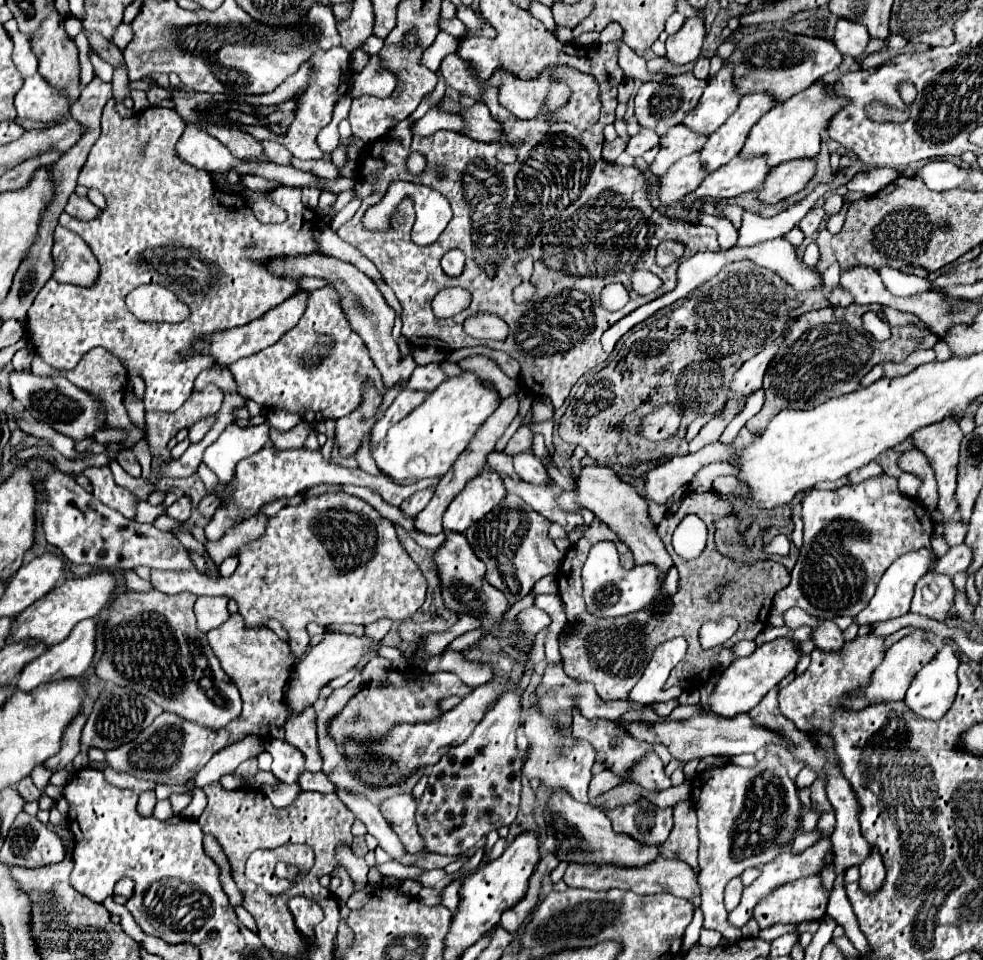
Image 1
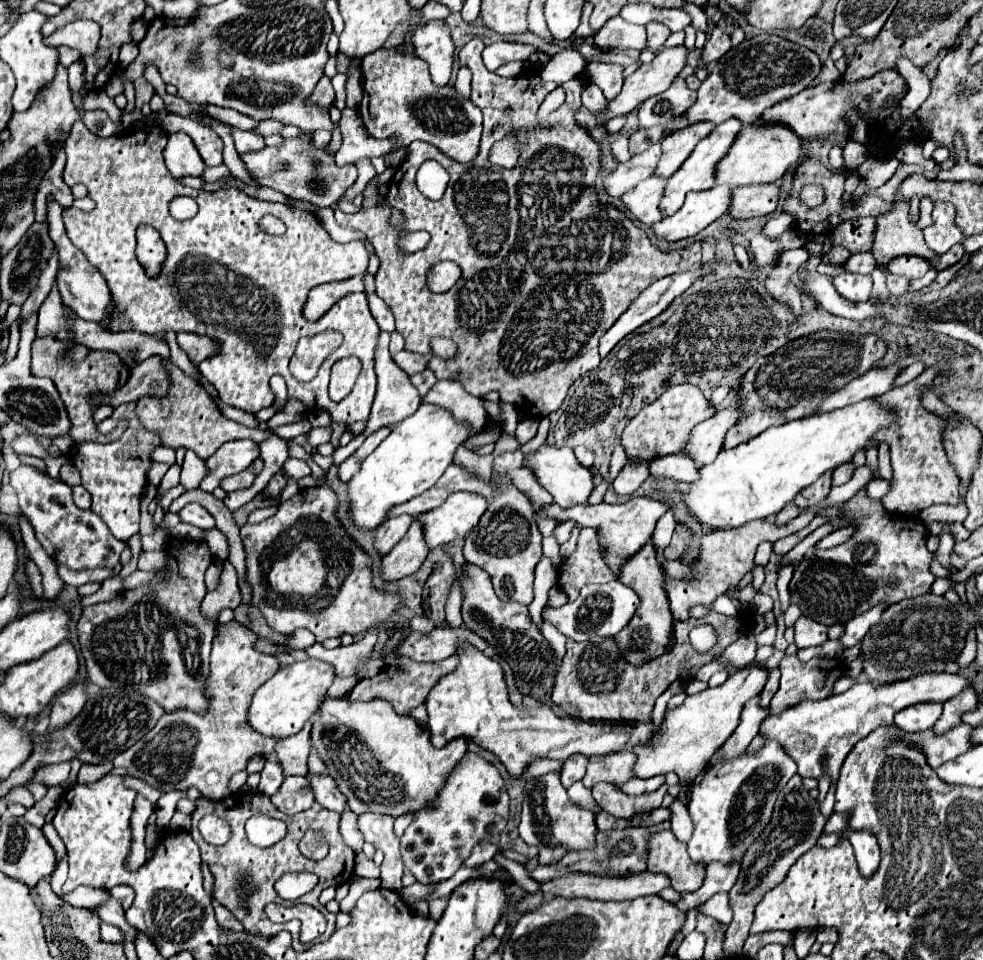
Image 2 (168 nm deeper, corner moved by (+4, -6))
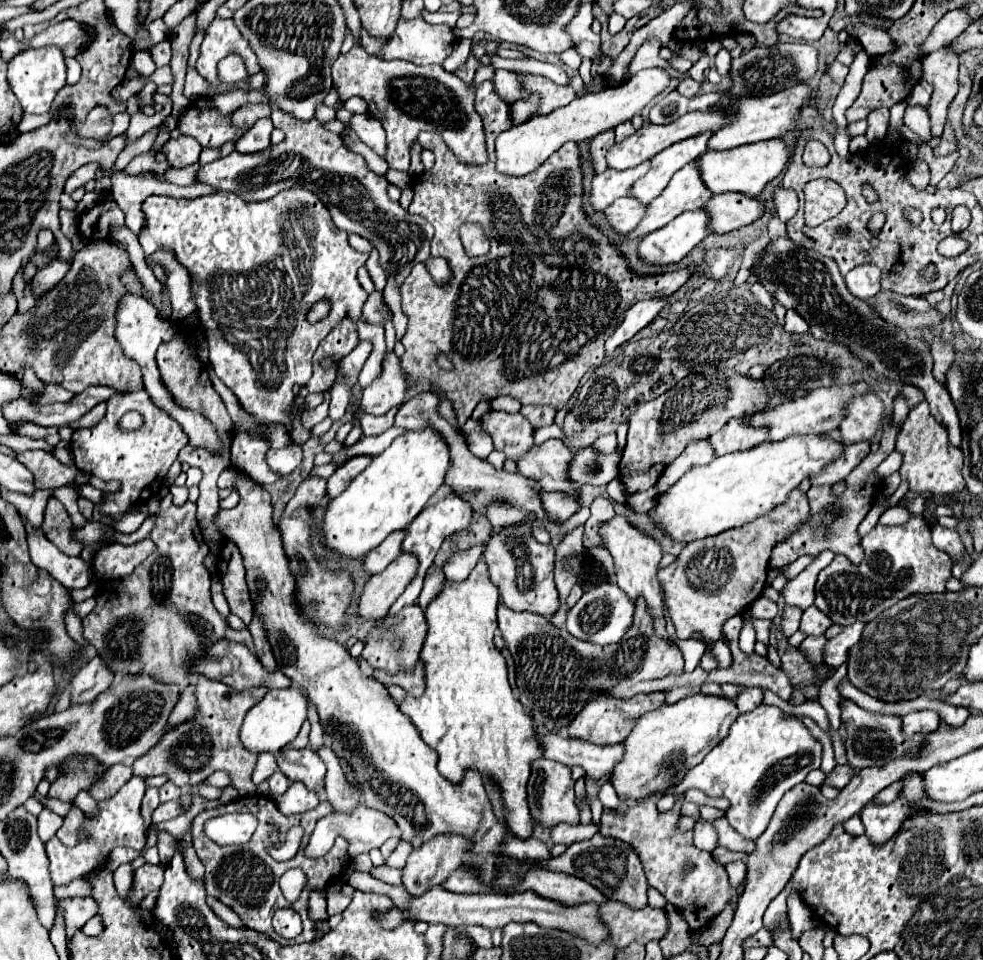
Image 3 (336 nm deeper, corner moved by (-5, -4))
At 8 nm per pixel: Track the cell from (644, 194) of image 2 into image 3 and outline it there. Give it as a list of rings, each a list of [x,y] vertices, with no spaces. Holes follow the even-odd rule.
[[[624,196],[618,198],[614,204],[610,204],[604,214],[608,218],[608,222],[618,230],[618,232],[632,232],[640,218],[644,218],[644,210],[648,208],[648,204],[640,202],[638,198],[632,196]]]

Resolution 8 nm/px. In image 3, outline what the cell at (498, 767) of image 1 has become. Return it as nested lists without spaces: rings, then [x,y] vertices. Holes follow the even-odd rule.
[[[446,834],[446,836],[432,838],[432,842],[424,842],[424,846],[420,846],[420,850],[412,850],[412,854],[408,856],[408,862],[406,862],[404,874],[402,874],[404,888],[412,896],[424,894],[432,886],[442,884],[444,878],[448,878],[454,870],[458,870],[462,866],[462,862],[468,860],[468,854],[472,854],[472,840],[460,838],[458,834]]]

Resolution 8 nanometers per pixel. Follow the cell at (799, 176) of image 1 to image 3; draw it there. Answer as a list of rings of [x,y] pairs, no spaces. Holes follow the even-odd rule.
[[[746,194],[712,196],[704,208],[710,214],[710,228],[716,234],[748,226],[766,212],[766,204],[760,198],[746,198]]]

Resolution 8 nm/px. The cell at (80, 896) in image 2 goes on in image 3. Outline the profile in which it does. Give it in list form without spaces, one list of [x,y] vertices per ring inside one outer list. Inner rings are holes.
[[[84,878],[70,882],[68,886],[58,886],[54,888],[56,898],[76,898],[76,896],[90,896],[92,894],[92,884]]]

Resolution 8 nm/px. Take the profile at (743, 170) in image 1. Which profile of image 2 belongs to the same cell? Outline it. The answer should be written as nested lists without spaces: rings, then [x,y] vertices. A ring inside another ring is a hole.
[[[713,186],[707,192],[691,192],[687,194],[685,204],[673,216],[655,222],[653,234],[667,242],[677,242],[683,238],[691,238],[705,230],[711,222],[719,220],[731,202],[731,188]]]

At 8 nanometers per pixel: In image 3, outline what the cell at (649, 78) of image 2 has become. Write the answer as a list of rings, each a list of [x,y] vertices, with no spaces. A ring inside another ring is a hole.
[[[648,68],[634,74],[624,86],[616,88],[604,88],[596,94],[588,94],[582,98],[572,100],[568,106],[556,108],[548,116],[532,116],[530,120],[512,126],[510,130],[504,130],[496,138],[496,170],[510,176],[524,176],[536,170],[550,154],[554,154],[564,142],[582,142],[586,138],[594,138],[596,134],[604,130],[612,130],[618,124],[632,120],[636,114],[642,112],[642,108],[660,92],[666,90],[672,76],[664,68]]]

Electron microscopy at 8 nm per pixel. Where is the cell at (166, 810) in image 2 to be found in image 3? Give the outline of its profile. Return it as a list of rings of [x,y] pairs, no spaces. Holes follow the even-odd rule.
[[[161,831],[158,834],[157,848],[162,864],[167,864],[175,853],[176,839],[169,833]]]

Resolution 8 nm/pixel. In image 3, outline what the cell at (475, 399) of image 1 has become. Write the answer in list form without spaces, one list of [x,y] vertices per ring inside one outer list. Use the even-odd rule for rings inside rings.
[[[432,426],[406,430],[382,454],[378,454],[338,498],[328,504],[322,524],[326,548],[348,558],[364,558],[390,532],[406,528],[416,518],[432,494],[444,484],[448,466],[452,466],[448,444],[440,434],[436,434],[436,430],[432,430]]]

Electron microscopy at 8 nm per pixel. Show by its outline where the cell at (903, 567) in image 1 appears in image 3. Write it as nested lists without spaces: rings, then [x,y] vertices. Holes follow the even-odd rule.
[[[854,622],[852,626],[846,626],[838,636],[828,640],[824,646],[824,664],[838,668],[842,662],[848,660],[848,650],[860,642],[864,630],[864,622]]]

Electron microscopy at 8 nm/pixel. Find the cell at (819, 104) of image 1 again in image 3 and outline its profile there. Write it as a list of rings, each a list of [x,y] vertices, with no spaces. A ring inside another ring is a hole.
[[[764,140],[764,142],[754,142],[754,144],[742,144],[730,150],[722,152],[708,152],[700,160],[700,172],[704,184],[712,190],[712,194],[722,194],[722,192],[742,192],[748,196],[758,196],[768,182],[772,182],[788,164],[790,160],[790,146],[780,140]]]

